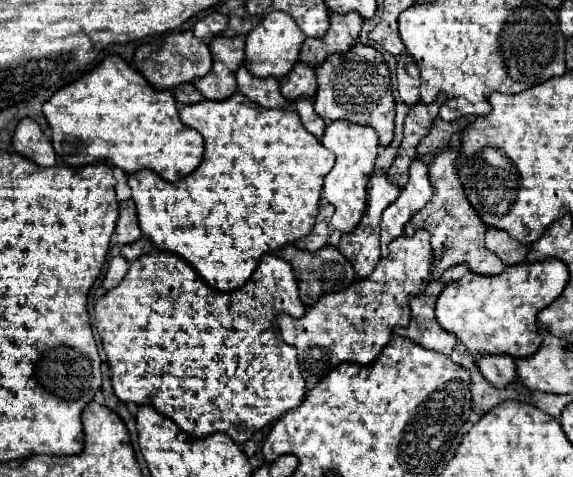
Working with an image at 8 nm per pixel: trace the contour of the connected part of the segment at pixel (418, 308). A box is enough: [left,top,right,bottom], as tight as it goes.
[395,265,467,355]

